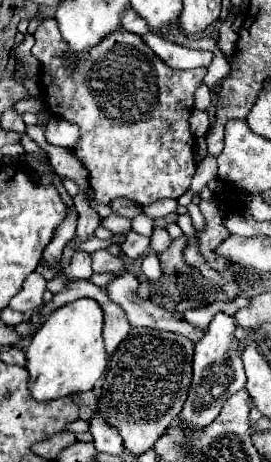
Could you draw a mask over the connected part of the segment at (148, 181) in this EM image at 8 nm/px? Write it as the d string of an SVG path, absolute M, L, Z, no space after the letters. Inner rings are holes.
M45 19L45 23L41 23L39 29L35 31L35 45L33 45L31 53L33 53L33 55L41 61L41 65L43 65L39 87L41 87L41 95L45 97L45 101L47 101L47 105L49 105L49 111L51 111L51 113L59 113L63 119L73 121L73 123L79 125L79 129L81 129L79 143L75 145L73 151L75 151L77 159L83 163L83 167L89 171L89 183L91 183L91 187L93 187L93 191L95 191L95 203L99 203L99 205L109 205L115 197L125 197L125 199L131 199L131 201L135 201L137 205L145 207L145 205L151 205L151 203L155 203L155 201L159 201L159 199L165 199L165 197L179 199L179 197L189 189L191 177L193 177L193 173L195 173L195 169L197 169L197 165L195 165L195 147L193 147L195 135L193 135L191 129L189 129L189 117L191 117L191 111L193 111L193 107L195 107L195 91L197 91L197 87L201 85L201 81L203 81L207 69L205 69L205 67L197 67L197 69L173 69L173 67L165 65L165 63L141 41L139 35L129 33L129 31L115 31L115 33L107 35L97 47L93 47L91 51L83 53L81 59L79 59L79 63L77 63L77 73L75 73L75 77L69 77L67 71L65 71L65 67L63 67L63 63L61 63L61 53L65 51L65 47L67 47L67 45L65 45L65 41L61 39L57 21L55 21L55 19Z

